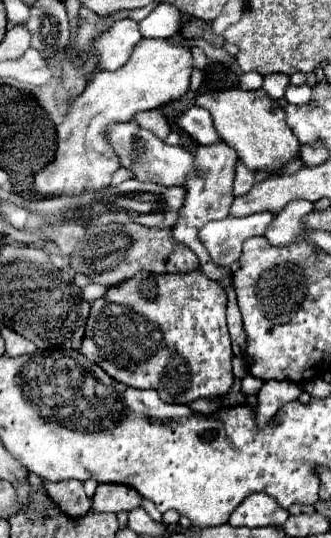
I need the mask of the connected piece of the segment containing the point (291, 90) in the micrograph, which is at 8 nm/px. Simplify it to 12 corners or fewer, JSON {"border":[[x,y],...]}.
{"border":[[287,86],[289,104],[309,104],[311,86]]}

